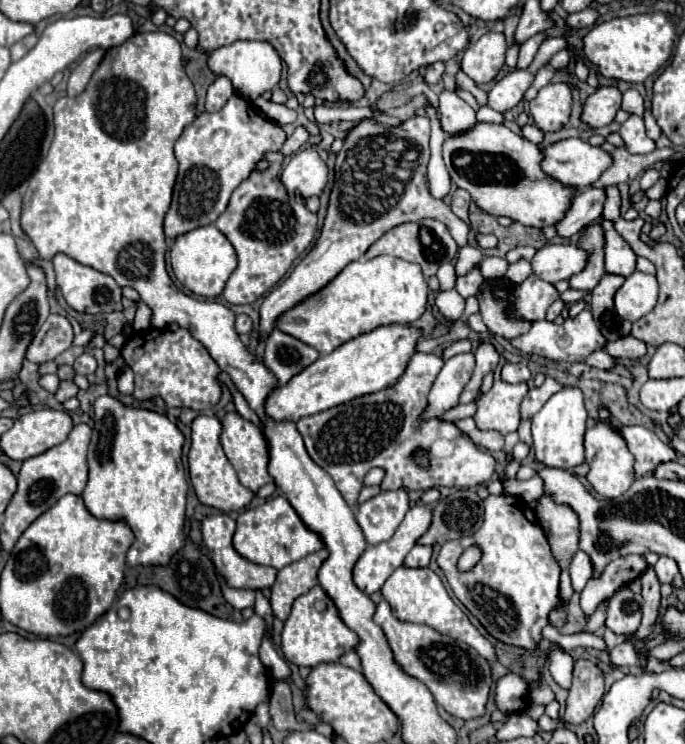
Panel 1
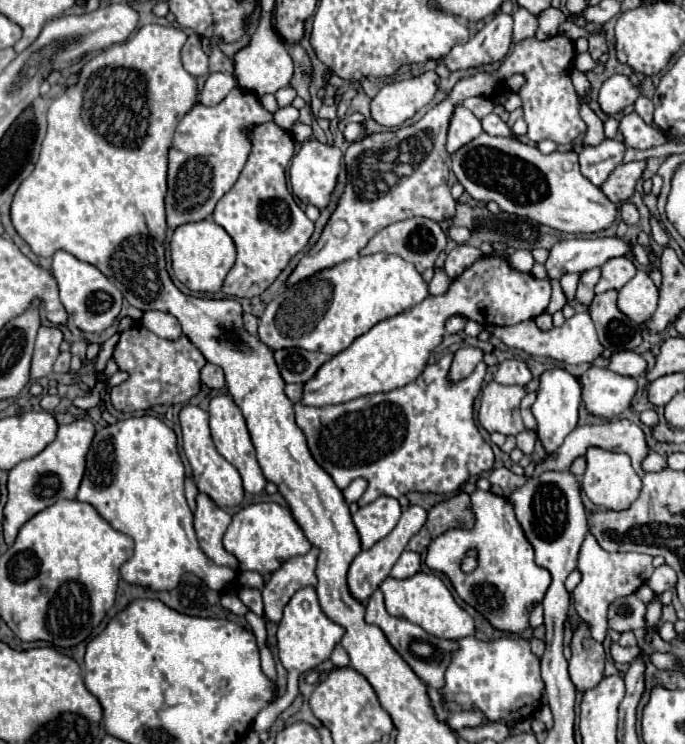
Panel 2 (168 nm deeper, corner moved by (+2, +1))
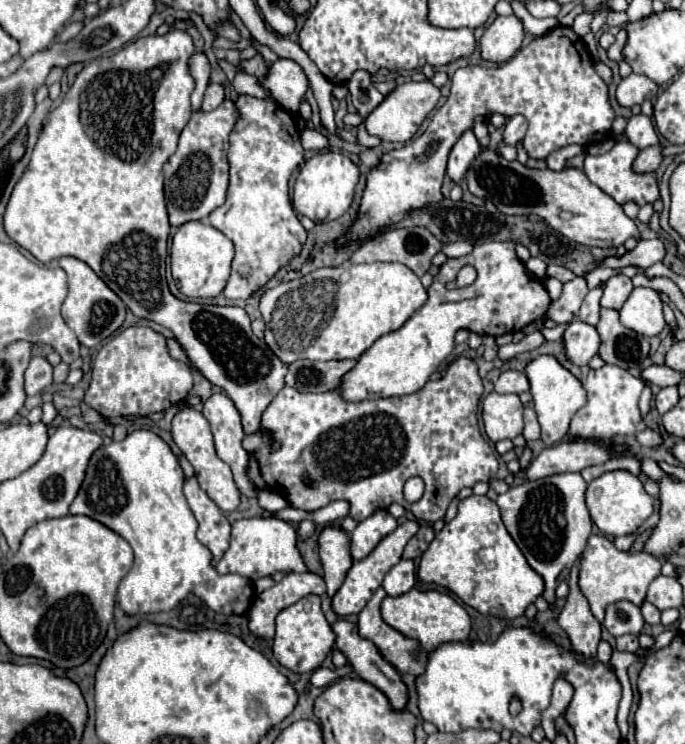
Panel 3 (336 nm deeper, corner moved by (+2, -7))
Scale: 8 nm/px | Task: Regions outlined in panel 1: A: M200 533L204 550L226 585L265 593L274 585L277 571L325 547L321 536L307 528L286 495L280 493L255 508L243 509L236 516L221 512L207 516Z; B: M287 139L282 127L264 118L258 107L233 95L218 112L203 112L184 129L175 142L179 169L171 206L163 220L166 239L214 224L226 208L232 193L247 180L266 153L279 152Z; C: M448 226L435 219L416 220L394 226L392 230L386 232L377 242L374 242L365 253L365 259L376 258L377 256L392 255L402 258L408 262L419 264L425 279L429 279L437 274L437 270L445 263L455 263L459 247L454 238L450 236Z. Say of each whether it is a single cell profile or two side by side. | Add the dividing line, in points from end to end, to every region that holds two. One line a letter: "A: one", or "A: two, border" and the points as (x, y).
A: two, border (236, 516), (233, 547), (247, 559), (261, 565), (270, 565), (277, 570)
B: one
C: one

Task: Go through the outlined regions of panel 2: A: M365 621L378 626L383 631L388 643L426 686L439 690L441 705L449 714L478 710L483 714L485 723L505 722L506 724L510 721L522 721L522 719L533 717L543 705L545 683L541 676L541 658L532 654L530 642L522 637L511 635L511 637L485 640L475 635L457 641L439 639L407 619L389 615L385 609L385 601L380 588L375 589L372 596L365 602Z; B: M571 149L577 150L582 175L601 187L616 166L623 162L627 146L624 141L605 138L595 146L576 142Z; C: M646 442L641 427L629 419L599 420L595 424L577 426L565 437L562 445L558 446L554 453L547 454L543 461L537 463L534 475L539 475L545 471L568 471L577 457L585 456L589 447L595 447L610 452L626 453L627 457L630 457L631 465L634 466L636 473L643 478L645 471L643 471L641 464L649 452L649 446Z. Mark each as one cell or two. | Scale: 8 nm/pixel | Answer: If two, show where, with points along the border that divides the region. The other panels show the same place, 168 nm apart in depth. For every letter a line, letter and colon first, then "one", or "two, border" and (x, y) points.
A: two, border (456, 641), (455, 647), (450, 652), (449, 663), (446, 666), (439, 690)
B: one
C: one

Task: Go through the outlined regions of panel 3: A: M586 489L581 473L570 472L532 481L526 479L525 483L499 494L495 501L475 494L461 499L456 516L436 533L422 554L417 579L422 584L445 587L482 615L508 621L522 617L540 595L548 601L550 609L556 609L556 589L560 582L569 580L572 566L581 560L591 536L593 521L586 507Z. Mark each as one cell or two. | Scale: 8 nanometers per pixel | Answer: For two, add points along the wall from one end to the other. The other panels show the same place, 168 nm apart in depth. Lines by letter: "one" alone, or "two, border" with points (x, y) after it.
A: two, border (495, 501), (501, 515), (502, 524), (527, 563), (543, 580), (543, 594)

